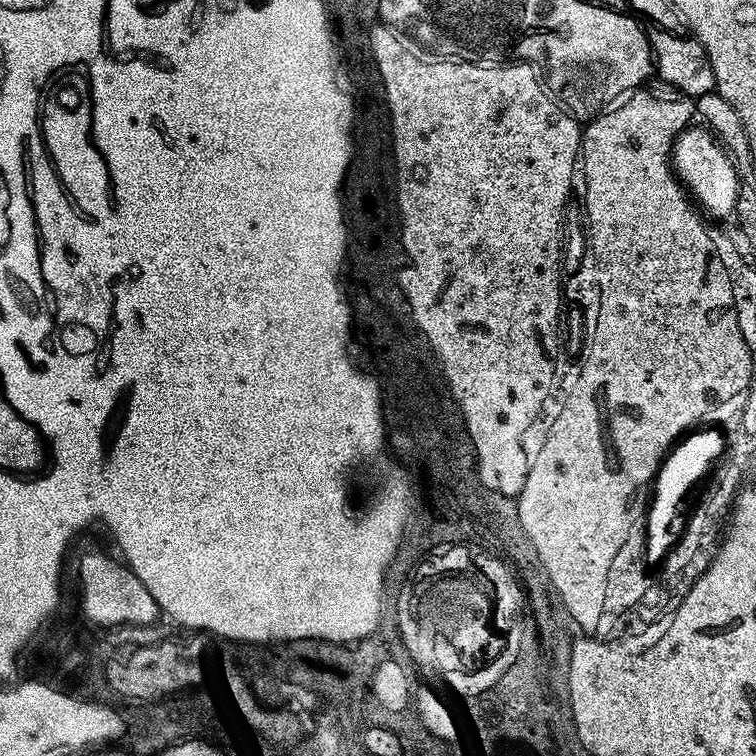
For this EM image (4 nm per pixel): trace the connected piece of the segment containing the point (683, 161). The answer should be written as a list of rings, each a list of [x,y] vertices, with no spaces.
[[[685,127],[673,143],[670,157],[673,169],[693,201],[709,217],[710,215],[731,217],[736,211],[736,201],[740,194],[737,165],[733,157],[725,151],[720,141],[708,131],[707,127],[692,127]]]

